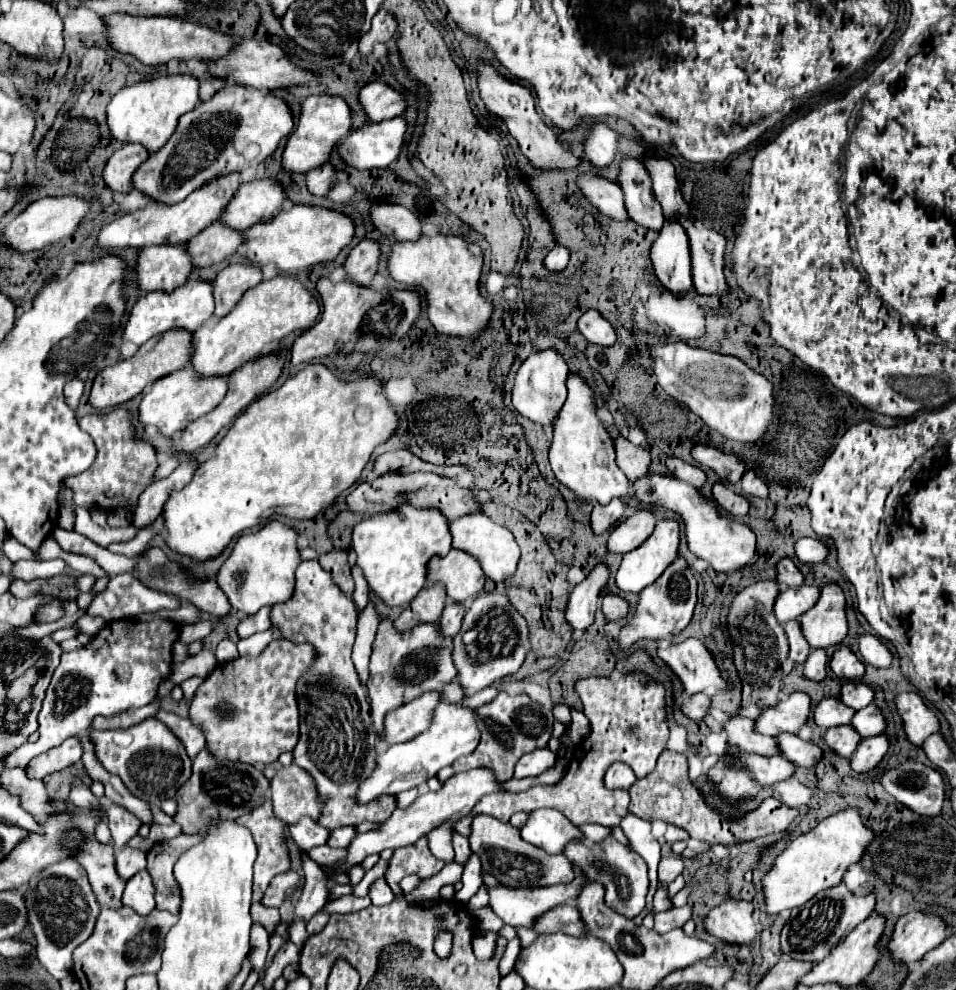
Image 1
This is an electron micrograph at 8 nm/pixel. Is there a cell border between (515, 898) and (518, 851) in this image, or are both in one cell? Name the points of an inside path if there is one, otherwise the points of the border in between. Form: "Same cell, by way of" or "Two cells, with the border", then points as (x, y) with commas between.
Two cells, with the border (500, 884), (507, 885), (508, 887), (513, 888), (545, 887), (550, 885), (571, 883), (575, 879), (575, 876), (577, 874)

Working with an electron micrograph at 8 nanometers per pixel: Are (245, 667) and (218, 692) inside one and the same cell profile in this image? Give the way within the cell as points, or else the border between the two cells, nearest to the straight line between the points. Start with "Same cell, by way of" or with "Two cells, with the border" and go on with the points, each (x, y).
Same cell, by way of (230, 680)

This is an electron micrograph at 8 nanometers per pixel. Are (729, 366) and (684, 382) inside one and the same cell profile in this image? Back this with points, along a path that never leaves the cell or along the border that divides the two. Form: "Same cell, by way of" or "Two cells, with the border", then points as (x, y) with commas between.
Same cell, by way of (707, 374)

